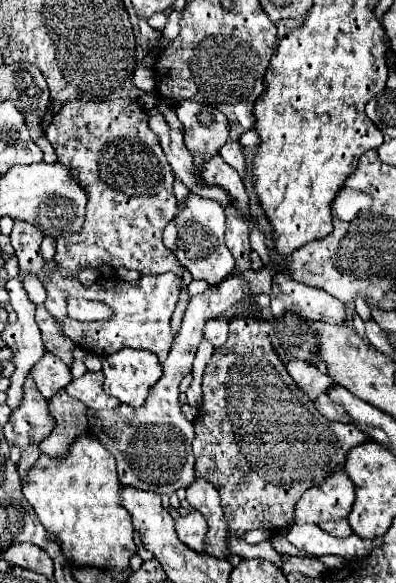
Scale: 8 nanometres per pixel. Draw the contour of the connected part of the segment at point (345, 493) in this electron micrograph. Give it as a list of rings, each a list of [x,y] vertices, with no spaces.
[[[343,466],[329,474],[321,486],[311,486],[295,504],[295,524],[317,524],[321,520],[341,520],[351,512],[355,488]]]

